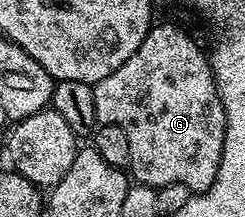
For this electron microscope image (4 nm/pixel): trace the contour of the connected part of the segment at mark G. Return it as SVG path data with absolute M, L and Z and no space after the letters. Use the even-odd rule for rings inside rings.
M162 22L159 26L158 23L151 25L146 39L140 44L140 48L136 48L136 52L132 52L132 56L128 56L128 60L124 60L124 64L120 64L120 68L116 68L116 72L104 76L104 80L93 83L93 87L96 116L99 123L104 126L116 124L116 128L124 128L124 133L128 135L128 145L132 151L132 160L128 170L129 173L134 173L133 181L135 183L155 188L164 184L184 184L184 188L188 188L191 192L201 192L212 188L212 184L216 180L216 172L220 172L220 156L224 152L226 113L224 112L222 97L218 94L218 81L214 79L214 70L210 67L207 51L205 49L202 51L180 27L173 26L170 22Z

